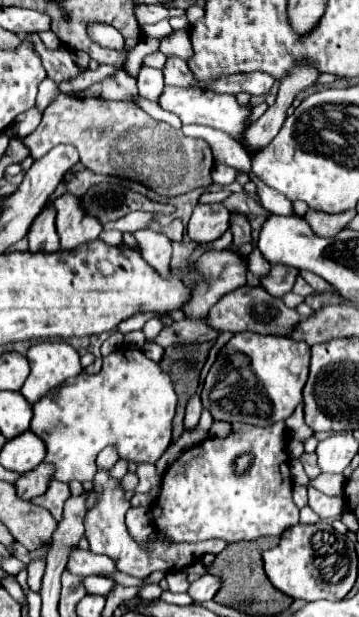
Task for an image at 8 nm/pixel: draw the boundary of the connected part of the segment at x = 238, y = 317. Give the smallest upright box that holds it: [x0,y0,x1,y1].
[209,287,301,335]

